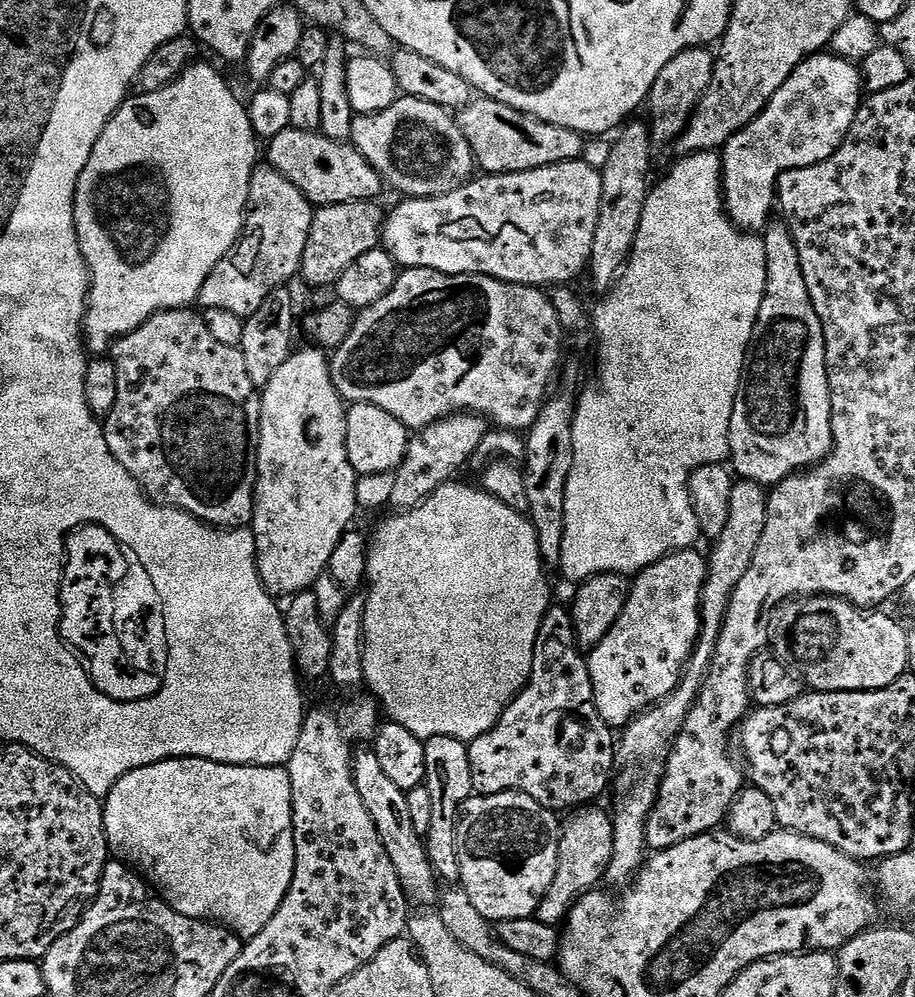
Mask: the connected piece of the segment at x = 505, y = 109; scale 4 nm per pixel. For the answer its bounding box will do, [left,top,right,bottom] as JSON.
[458,99,586,174]

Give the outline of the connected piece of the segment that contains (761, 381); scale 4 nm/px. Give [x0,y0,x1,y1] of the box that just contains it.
[728,222,832,486]

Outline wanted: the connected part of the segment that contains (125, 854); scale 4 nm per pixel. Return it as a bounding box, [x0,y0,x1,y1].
[103,756,296,942]

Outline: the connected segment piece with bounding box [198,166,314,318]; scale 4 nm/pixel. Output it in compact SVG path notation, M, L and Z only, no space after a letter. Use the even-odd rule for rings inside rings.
M257 166L250 178L244 230L235 248L214 266L206 282L202 282L199 307L227 310L245 318L253 316L274 290L285 287L287 280L297 279L313 213L314 205L294 182L282 178L271 166Z

